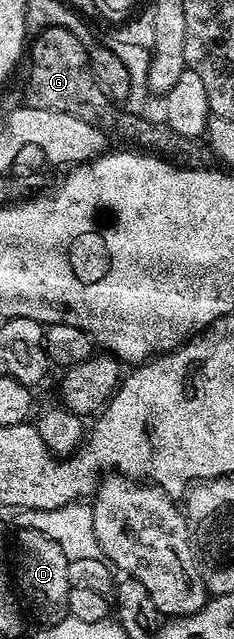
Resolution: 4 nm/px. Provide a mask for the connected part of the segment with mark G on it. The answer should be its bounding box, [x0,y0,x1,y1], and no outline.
[25,27,215,171]

